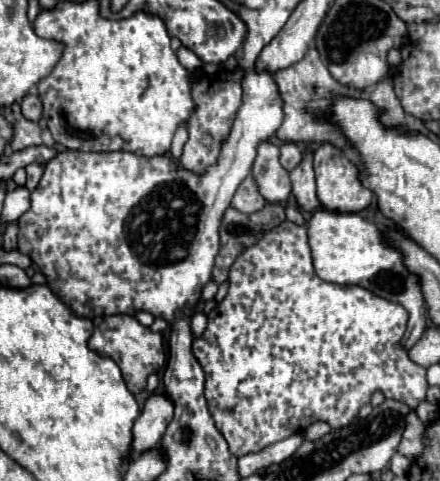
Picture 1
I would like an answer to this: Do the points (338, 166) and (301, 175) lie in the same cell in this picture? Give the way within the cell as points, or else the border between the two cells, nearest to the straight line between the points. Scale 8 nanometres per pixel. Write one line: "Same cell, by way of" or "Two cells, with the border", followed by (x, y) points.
Two cells, with the border (312, 151), (312, 164), (314, 167), (314, 174), (316, 177), (316, 194), (319, 198), (321, 207)

